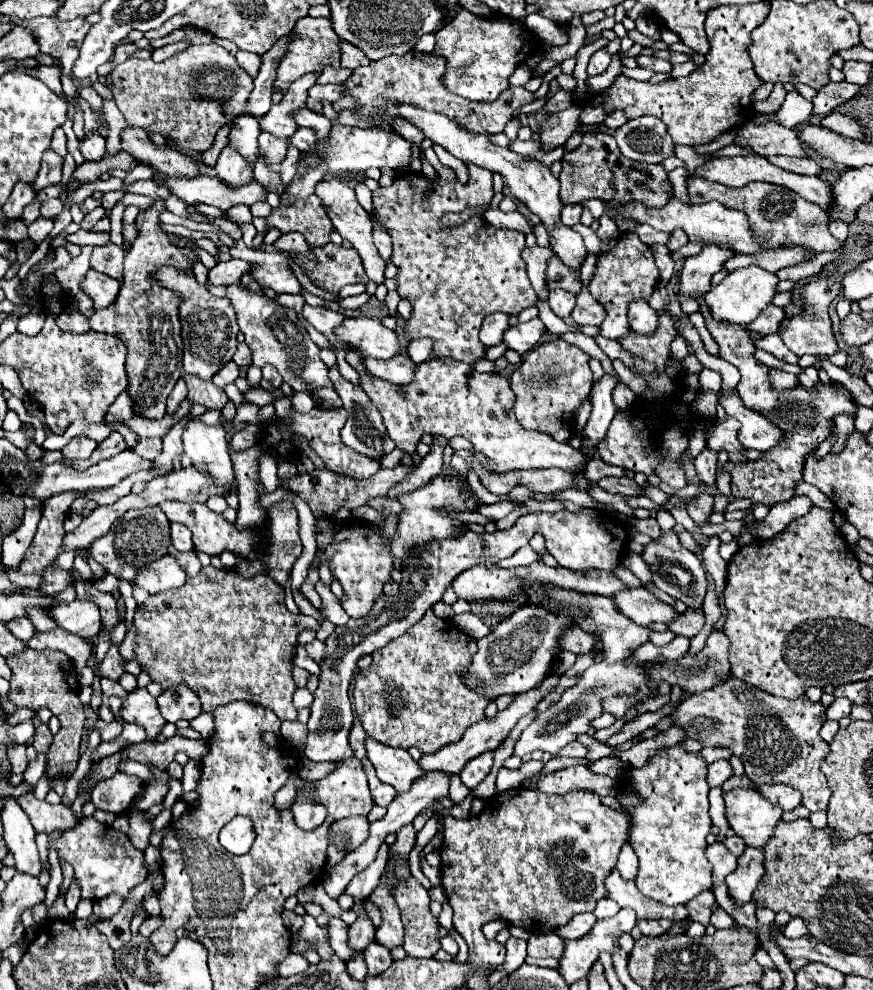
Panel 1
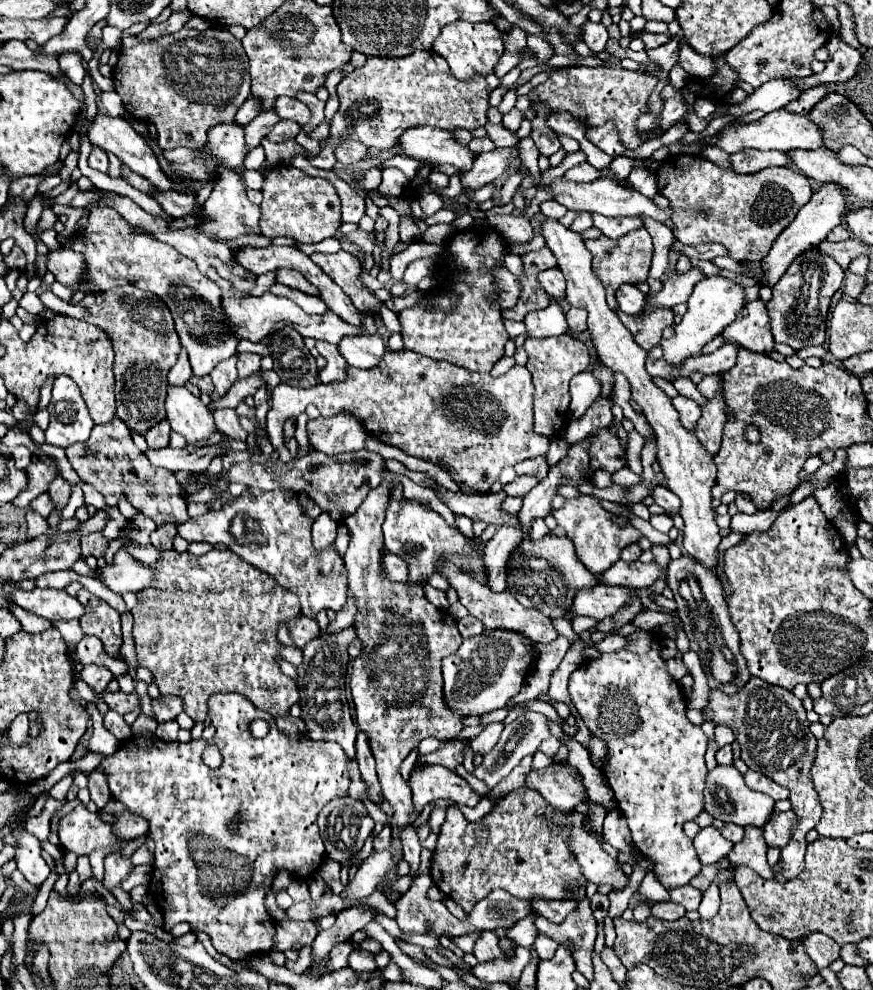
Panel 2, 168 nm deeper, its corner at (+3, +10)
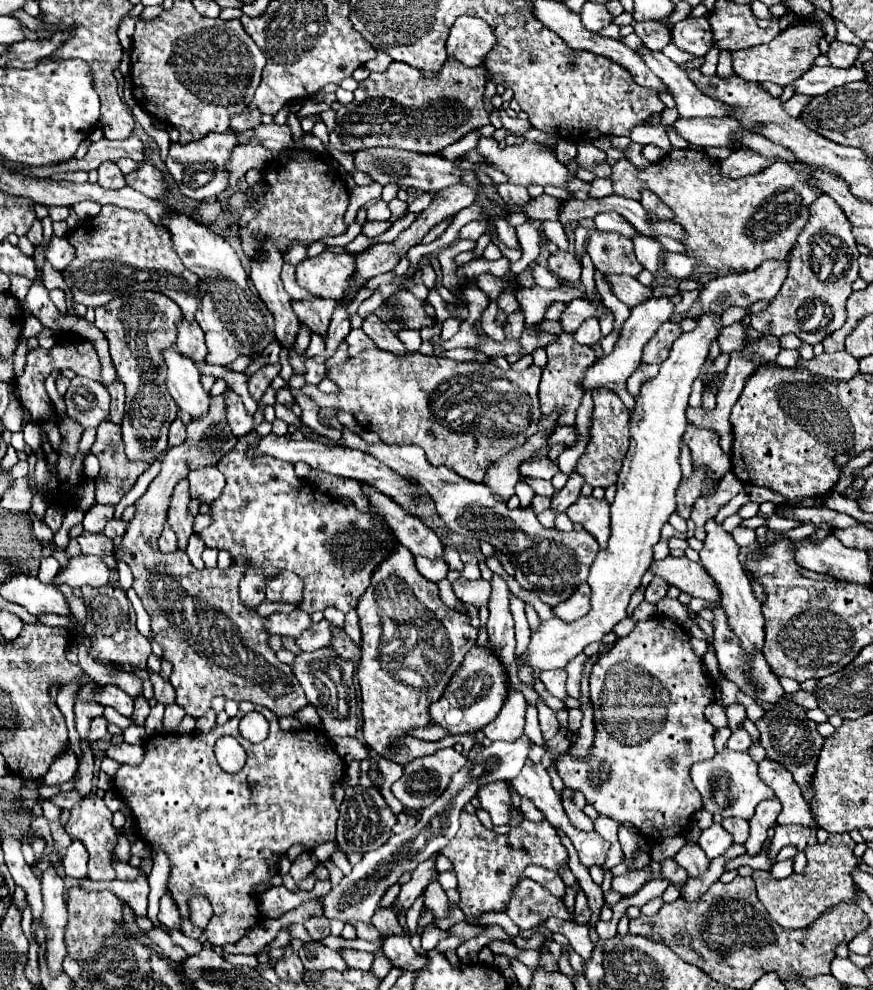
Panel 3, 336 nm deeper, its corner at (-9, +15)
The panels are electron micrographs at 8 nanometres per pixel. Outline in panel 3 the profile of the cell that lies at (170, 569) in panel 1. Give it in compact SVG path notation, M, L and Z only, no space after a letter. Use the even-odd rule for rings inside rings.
M80 555L80 557L74 557L70 559L62 571L54 577L54 585L70 585L70 587L84 587L84 585L90 585L90 587L102 587L108 583L108 575L110 575L110 569L102 563L100 557L86 557L86 555Z

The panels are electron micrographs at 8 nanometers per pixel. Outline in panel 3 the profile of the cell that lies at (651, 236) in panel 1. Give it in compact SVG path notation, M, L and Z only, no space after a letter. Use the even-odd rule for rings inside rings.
M612 211L610 213L598 213L598 217L594 219L594 225L600 231L618 231L626 237L638 235L638 231L632 225L628 225L628 221L624 221L624 217L620 217L618 213L612 213Z

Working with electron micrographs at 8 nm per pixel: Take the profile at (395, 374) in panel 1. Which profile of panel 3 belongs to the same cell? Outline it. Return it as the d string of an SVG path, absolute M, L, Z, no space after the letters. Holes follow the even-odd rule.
M352 329L352 331L348 333L348 337L346 337L346 343L348 343L348 355L350 355L350 357L358 355L358 353L364 351L364 349L376 347L374 341L368 339L366 333L364 333L362 329Z

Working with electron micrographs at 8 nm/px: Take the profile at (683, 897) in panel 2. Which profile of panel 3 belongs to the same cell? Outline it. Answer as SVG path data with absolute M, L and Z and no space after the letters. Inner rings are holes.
M664 859L660 865L662 865L662 877L664 877L666 881L670 881L670 883L682 887L684 881L688 879L686 869L682 869L680 865L676 865L674 859Z

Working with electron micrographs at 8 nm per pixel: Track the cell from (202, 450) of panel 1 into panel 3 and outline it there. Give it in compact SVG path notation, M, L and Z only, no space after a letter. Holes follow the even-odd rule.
M176 347L164 349L164 363L168 367L164 383L176 405L192 417L206 413L210 397L200 385L200 371L196 365Z

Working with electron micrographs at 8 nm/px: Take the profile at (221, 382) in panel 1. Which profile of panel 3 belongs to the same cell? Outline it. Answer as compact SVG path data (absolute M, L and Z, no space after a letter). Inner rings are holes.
M228 391L226 401L228 401L228 425L232 427L232 433L236 437L250 433L254 429L254 417L246 413L242 399L234 391Z

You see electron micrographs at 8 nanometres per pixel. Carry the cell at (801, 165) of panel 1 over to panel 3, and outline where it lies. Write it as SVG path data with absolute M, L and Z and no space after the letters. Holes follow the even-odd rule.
M736 147L732 151L732 155L720 163L720 173L724 177L728 177L728 179L738 179L738 177L746 177L746 175L752 175L752 173L758 173L770 163L772 163L770 159L760 157L752 149Z

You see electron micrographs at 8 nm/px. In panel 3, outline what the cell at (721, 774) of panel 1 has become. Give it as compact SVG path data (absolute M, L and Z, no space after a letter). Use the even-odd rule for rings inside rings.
M740 727L740 729L732 731L732 735L730 735L726 745L730 749L734 749L734 751L748 751L748 747L752 745L752 737L750 737L750 733L744 727Z

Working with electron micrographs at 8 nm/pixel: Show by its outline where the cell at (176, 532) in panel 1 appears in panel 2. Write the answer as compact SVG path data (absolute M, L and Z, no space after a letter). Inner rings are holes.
M164 524L164 526L158 526L150 534L150 542L152 542L152 546L156 546L160 550L170 550L174 536L176 536L176 524Z

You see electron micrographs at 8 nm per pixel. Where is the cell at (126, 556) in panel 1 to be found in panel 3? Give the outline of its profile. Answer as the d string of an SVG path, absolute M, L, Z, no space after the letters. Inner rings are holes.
M84 531L78 537L78 543L84 555L96 555L100 559L106 559L108 555L112 555L112 539L108 539L104 533L94 535L90 531Z

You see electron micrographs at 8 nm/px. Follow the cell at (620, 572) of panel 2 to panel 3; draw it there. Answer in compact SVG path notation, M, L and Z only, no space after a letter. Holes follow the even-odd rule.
M666 557L662 561L654 561L652 569L654 575L666 579L670 585L678 587L680 591L692 597L700 597L708 601L720 599L716 581L712 581L704 565L694 563L688 557Z

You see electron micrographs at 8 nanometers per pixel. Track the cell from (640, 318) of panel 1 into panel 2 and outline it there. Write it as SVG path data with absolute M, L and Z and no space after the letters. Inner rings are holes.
M620 286L620 290L616 292L616 300L620 304L620 310L624 314L630 314L630 316L638 316L644 308L644 300L646 296L636 288L636 286Z

